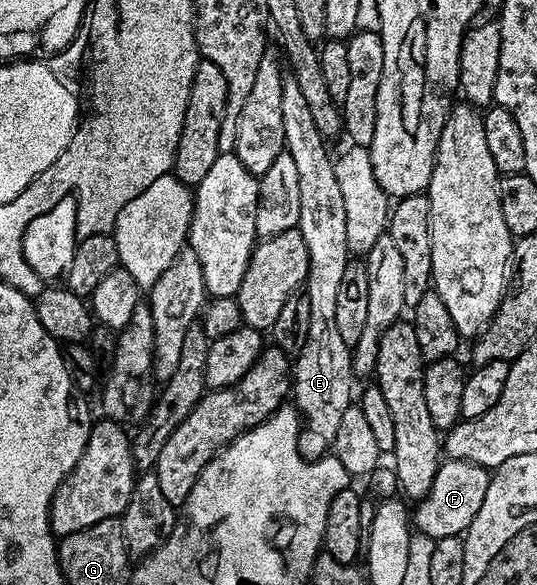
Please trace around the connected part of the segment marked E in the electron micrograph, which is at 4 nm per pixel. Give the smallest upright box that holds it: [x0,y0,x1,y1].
[280,77,356,461]

